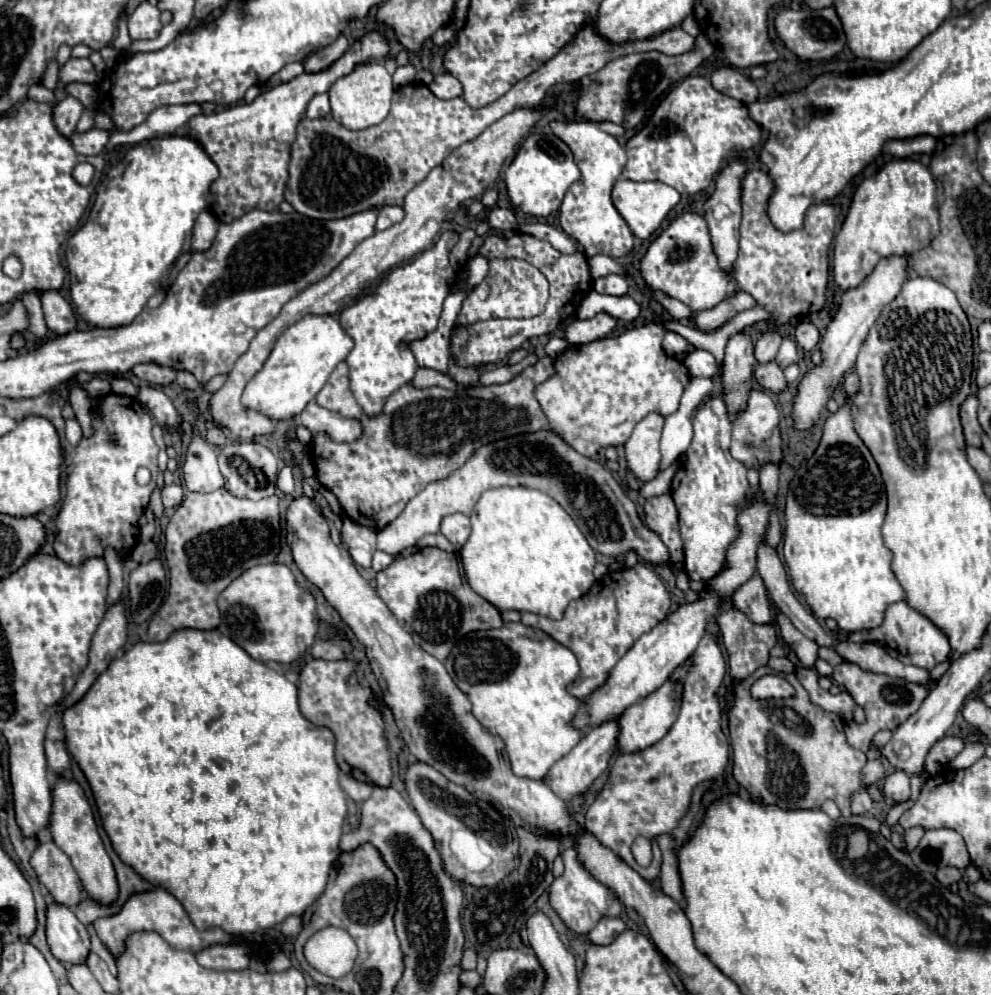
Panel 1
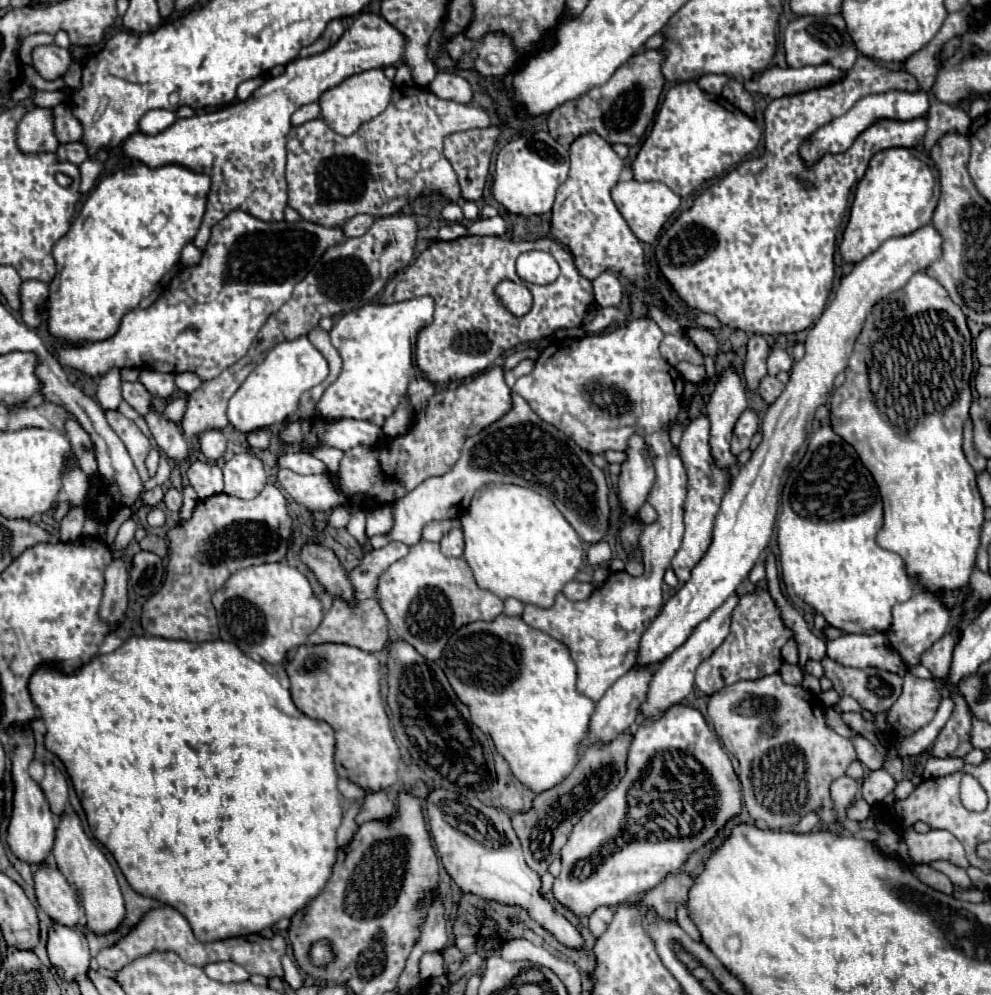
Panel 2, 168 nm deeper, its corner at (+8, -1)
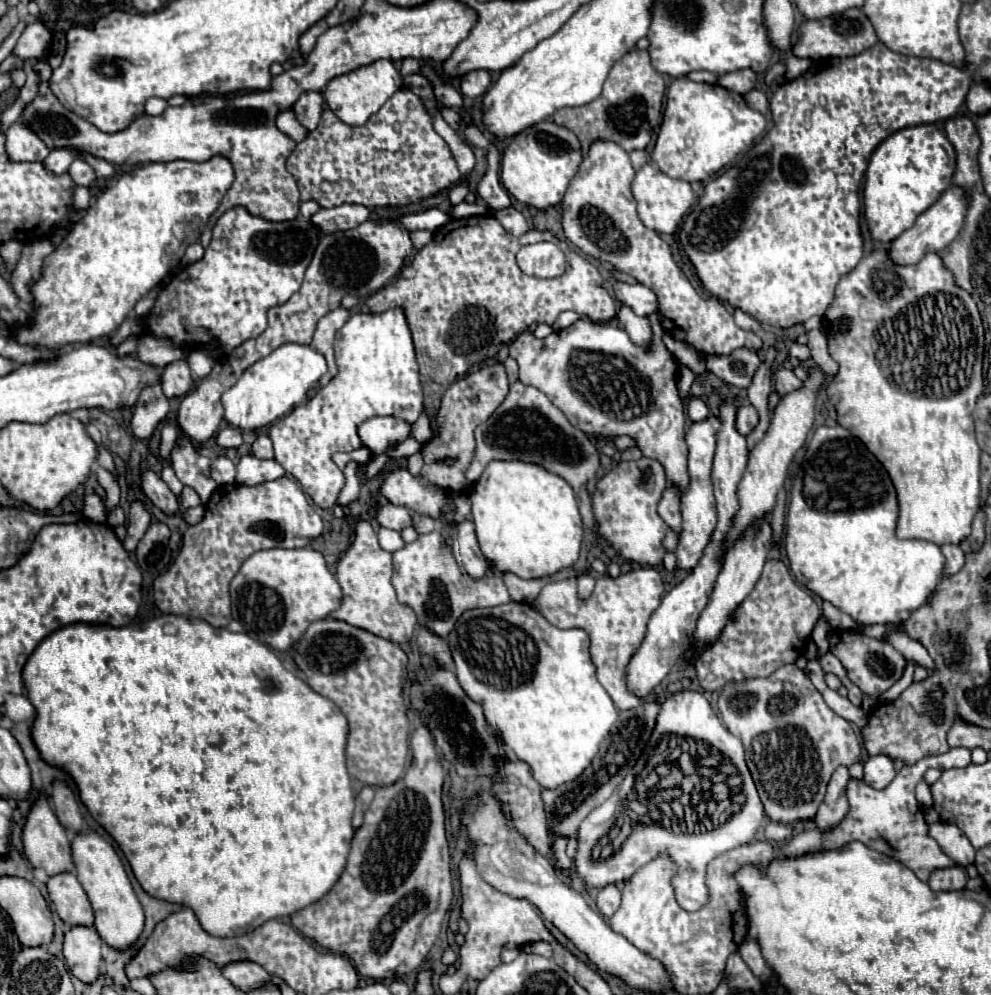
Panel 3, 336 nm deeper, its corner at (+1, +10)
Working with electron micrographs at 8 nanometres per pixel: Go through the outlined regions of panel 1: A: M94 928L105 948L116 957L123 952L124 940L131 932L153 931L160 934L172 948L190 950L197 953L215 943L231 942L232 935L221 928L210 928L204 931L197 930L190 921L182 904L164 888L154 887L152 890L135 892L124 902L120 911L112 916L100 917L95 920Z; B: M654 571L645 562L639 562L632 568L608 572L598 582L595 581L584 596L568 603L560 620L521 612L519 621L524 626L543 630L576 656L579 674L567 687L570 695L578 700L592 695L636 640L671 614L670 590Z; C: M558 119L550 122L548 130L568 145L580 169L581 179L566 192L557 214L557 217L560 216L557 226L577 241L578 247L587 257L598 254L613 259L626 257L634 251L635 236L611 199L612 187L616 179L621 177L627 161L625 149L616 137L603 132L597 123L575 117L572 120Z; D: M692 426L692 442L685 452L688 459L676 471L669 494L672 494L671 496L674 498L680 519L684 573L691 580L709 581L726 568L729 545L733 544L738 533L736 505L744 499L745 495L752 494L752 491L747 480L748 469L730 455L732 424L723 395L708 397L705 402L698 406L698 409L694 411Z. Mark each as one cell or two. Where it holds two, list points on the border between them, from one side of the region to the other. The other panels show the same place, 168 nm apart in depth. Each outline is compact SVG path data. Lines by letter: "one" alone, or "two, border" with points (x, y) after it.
A: one
B: one
C: one
D: one

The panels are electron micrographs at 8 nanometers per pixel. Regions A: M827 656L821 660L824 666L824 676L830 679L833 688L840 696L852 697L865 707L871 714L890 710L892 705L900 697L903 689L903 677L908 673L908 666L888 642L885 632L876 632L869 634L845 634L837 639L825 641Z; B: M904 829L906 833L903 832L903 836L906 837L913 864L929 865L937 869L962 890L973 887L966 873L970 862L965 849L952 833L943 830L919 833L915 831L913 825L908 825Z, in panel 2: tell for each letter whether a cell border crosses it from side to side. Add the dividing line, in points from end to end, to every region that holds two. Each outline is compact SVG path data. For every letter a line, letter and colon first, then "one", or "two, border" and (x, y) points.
A: two, border (826, 656), (848, 666), (875, 666), (895, 672), (902, 677)
B: two, border (928, 864), (932, 860), (943, 859), (965, 870)

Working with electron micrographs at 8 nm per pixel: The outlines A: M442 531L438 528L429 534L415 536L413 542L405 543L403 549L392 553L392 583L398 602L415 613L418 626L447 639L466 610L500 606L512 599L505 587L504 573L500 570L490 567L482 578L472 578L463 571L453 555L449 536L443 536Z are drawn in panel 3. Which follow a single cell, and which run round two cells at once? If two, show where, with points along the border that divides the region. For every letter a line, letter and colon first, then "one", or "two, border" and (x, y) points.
A: one

